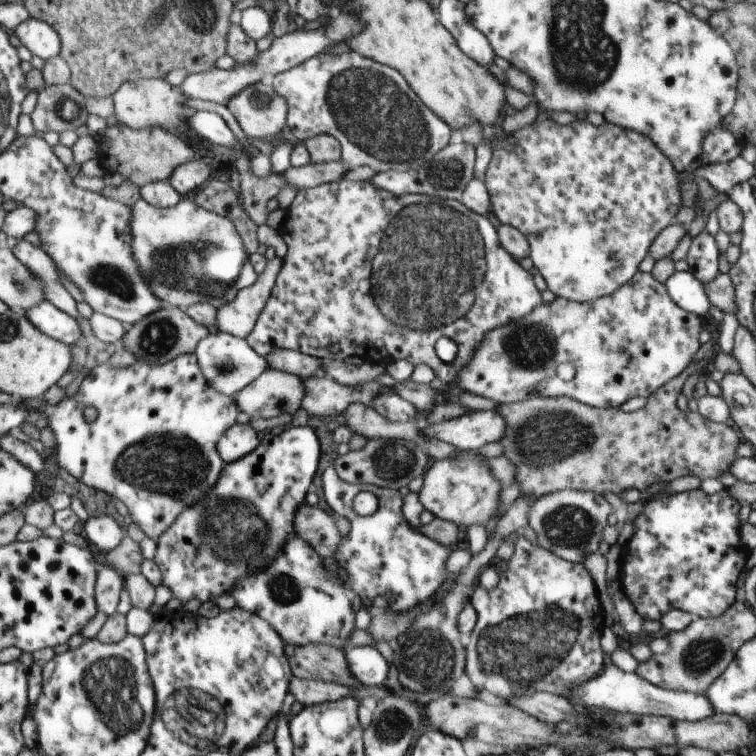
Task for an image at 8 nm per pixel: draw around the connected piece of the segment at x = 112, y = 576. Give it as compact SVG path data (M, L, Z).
M109 564L101 566L100 577L97 579L96 586L99 612L108 616L117 614L117 604L119 604L119 598L121 598L121 590L126 590L126 577Z

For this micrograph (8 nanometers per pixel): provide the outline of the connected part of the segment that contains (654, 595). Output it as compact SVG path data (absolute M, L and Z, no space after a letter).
M695 488L669 496L655 496L644 502L641 512L633 520L633 534L627 548L620 554L618 575L623 594L642 620L659 621L659 616L673 609L696 617L715 618L735 604L737 578L744 570L748 557L747 548L738 538L740 505L724 488L713 496Z

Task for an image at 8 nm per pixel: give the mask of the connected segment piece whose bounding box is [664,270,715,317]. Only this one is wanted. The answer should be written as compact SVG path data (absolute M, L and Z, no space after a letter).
M674 271L664 282L669 298L695 316L715 313L701 283L687 271Z

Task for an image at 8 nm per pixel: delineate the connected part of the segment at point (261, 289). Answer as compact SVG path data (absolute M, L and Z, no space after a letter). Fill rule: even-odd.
M275 256L268 261L265 272L258 276L253 286L239 290L237 296L222 307L217 314L218 330L247 339L257 326L259 316L273 294L277 277L283 270L284 260Z

